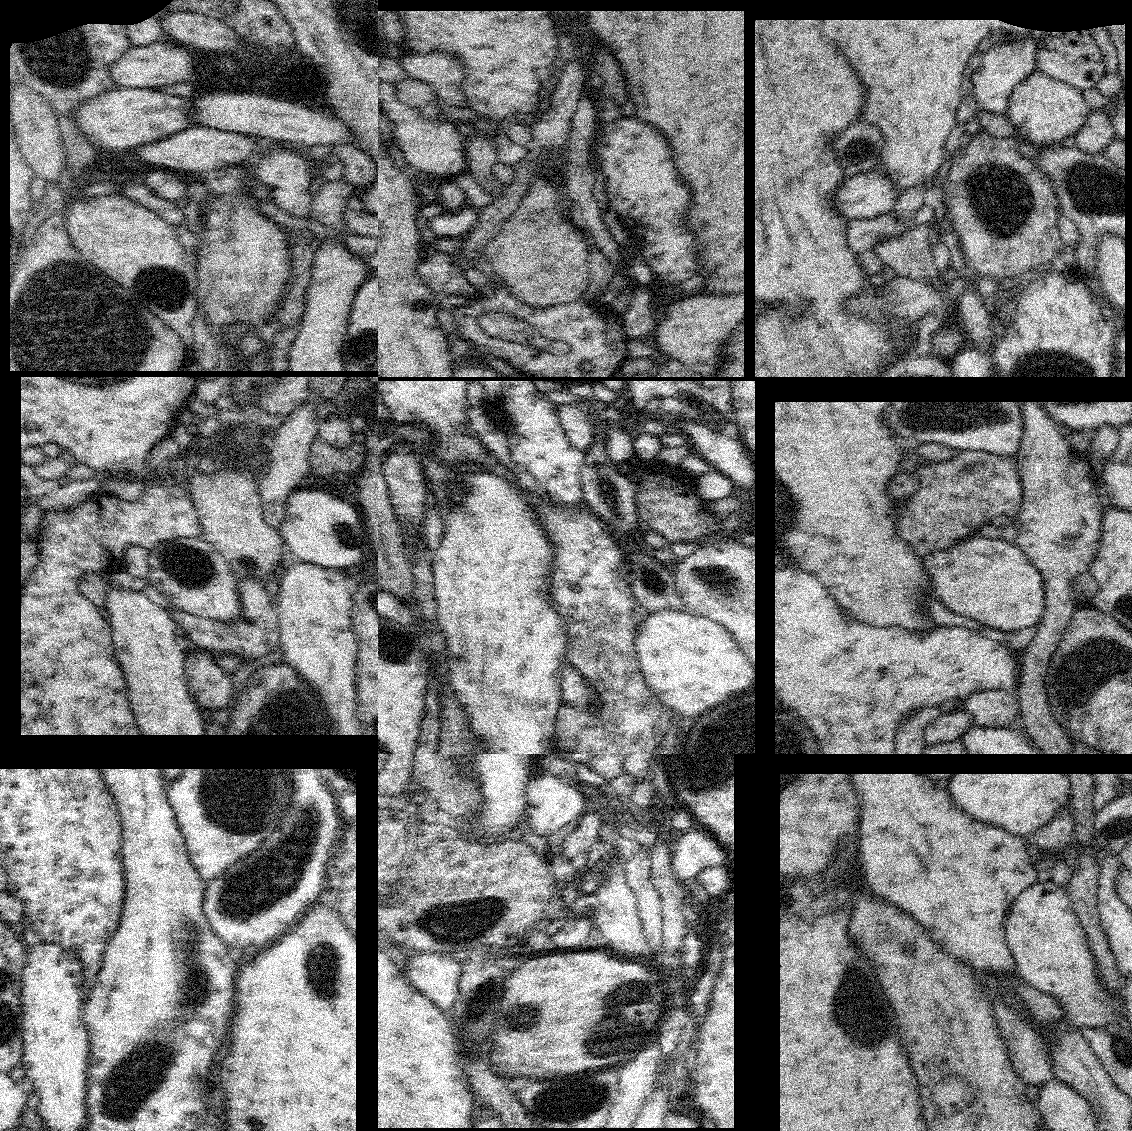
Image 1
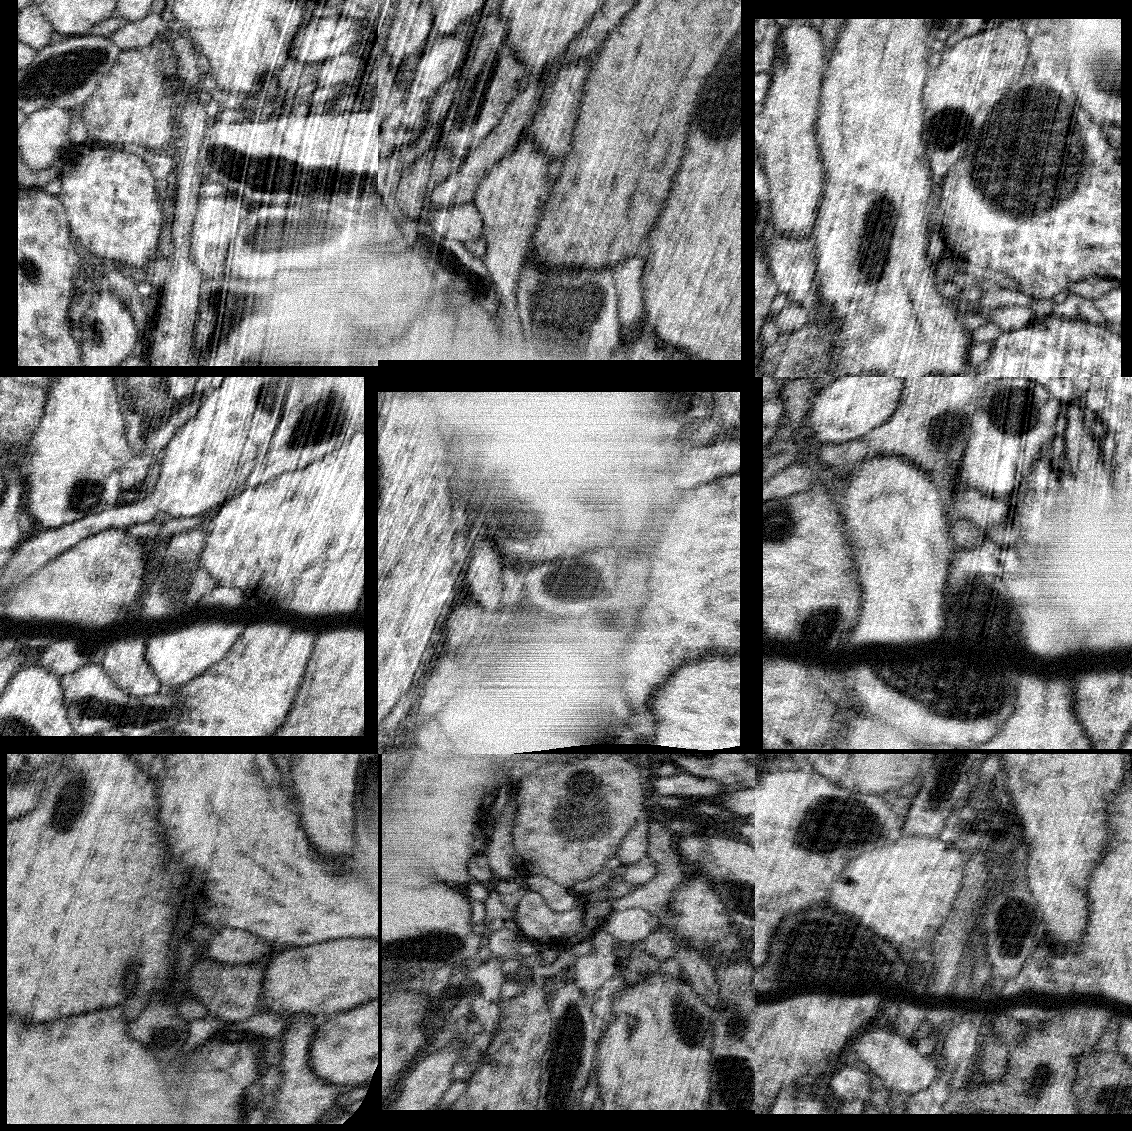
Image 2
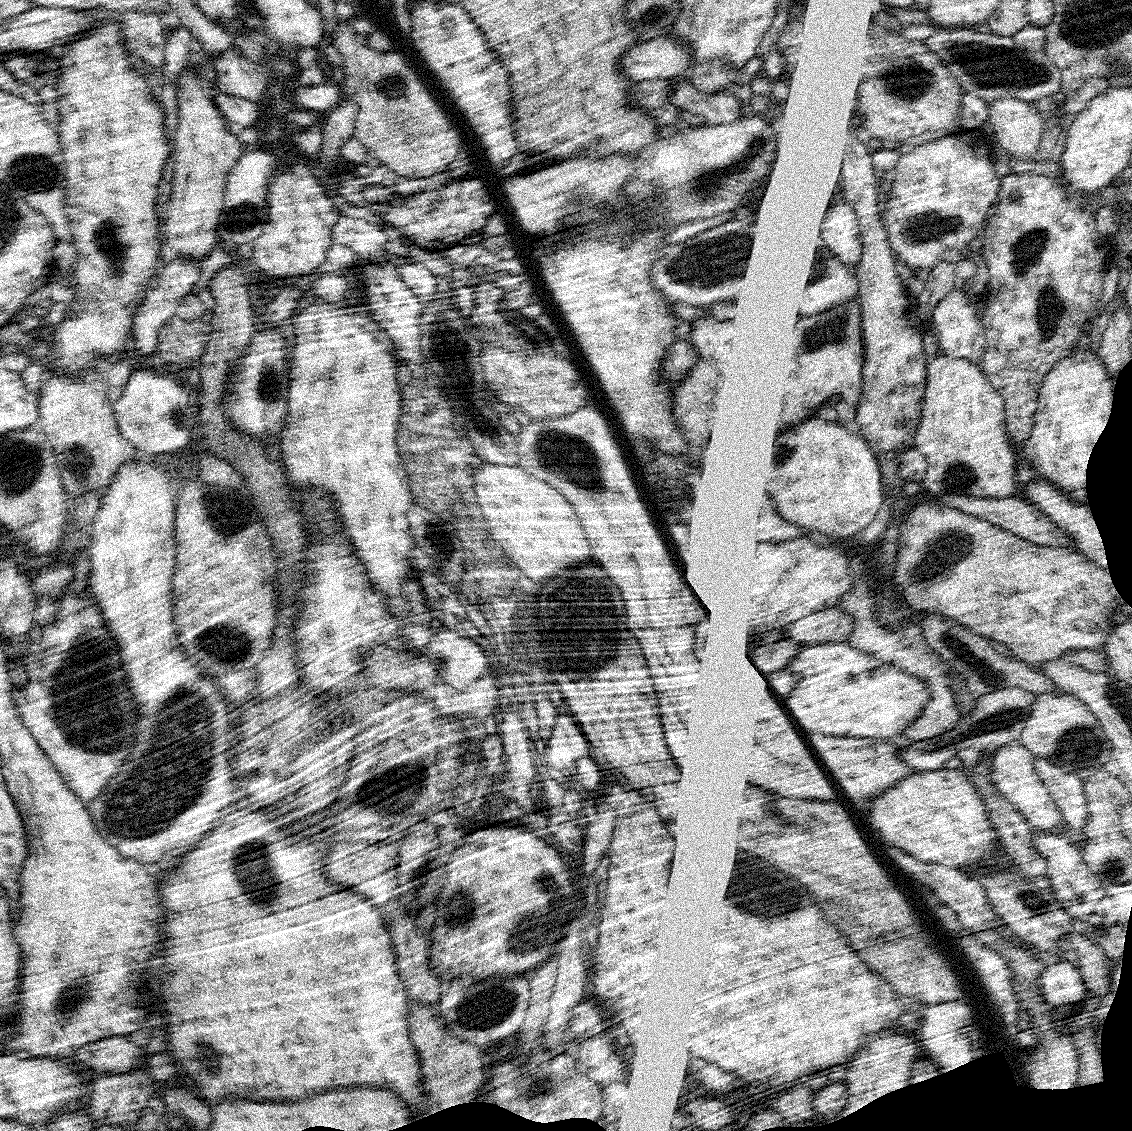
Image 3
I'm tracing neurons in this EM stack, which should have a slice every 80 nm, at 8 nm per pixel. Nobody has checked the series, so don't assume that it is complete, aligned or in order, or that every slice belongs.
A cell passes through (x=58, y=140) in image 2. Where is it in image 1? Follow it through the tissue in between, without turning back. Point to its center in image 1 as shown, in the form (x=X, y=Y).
(x=1120, y=274)

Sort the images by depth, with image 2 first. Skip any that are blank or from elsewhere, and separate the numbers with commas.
2, 3, 1

